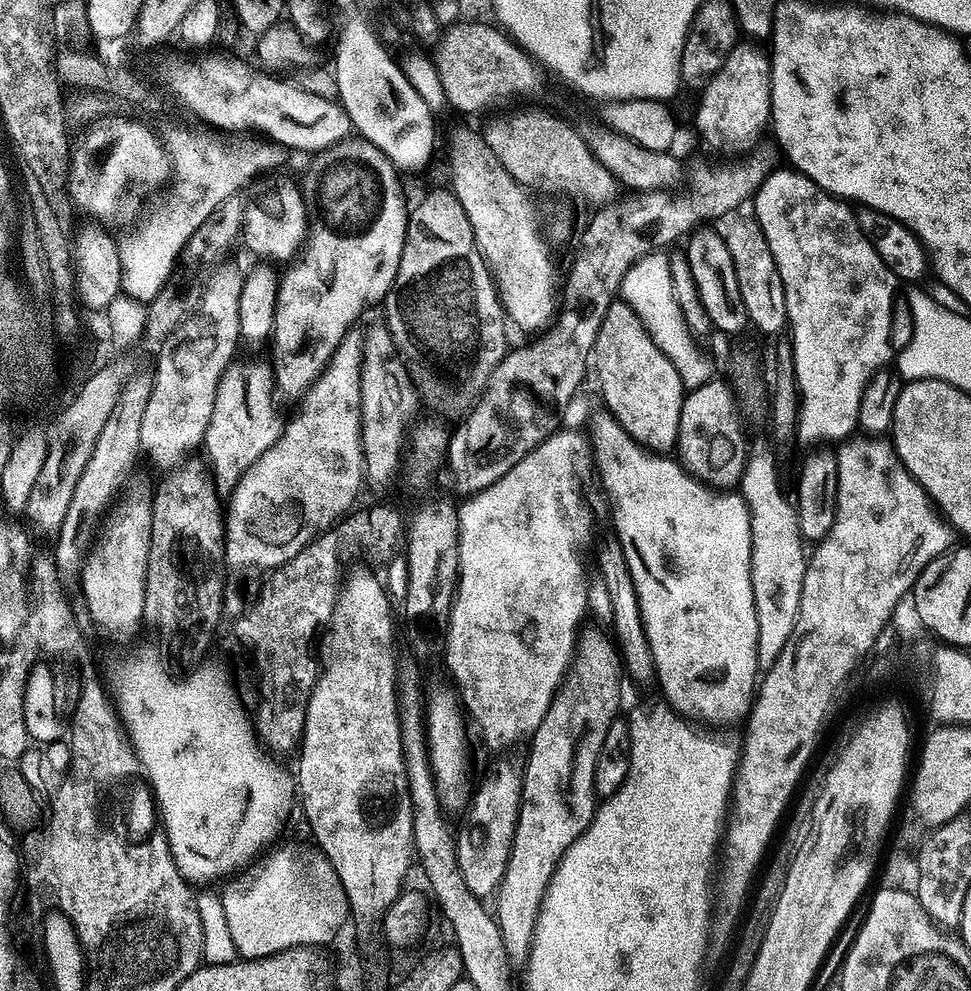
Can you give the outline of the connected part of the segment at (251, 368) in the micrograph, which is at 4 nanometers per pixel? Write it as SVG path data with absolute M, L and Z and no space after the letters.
M252 360L245 364L233 362L222 374L214 398L212 417L208 429L204 431L206 449L212 459L210 468L221 489L235 488L244 471L254 466L254 462L258 462L258 458L262 458L262 454L266 454L266 450L270 450L270 446L274 446L274 442L278 442L284 433L286 420L280 417L276 409L277 392L273 369L268 369L264 364L255 364Z

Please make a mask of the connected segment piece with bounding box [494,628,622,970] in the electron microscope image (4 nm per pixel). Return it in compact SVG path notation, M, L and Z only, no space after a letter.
M588 628L579 633L578 639L575 641L575 652L572 654L571 663L567 667L567 673L563 678L563 683L556 689L556 694L552 699L552 704L546 710L545 716L535 725L534 731L530 736L530 747L528 752L528 762L522 766L524 773L524 785L522 786L522 798L520 799L520 813L518 814L518 822L516 823L516 833L514 834L514 842L512 843L512 853L508 859L508 865L504 871L504 877L498 889L498 897L496 908L494 907L494 919L500 925L500 933L502 934L502 942L506 946L506 954L508 955L508 963L513 969L520 970L528 963L528 954L532 949L532 934L536 929L536 919L540 913L540 903L544 897L544 891L548 889L550 878L554 874L554 870L558 866L558 862L562 858L562 854L566 854L566 850L571 846L579 836L588 829L592 817L595 816L598 807L598 797L595 793L594 786L594 766L598 762L598 754L602 750L602 742L606 742L606 730L610 730L612 723L618 719L616 712L620 708L620 676L622 678L622 661L621 654L618 651L617 642L609 633L604 633L600 628Z

